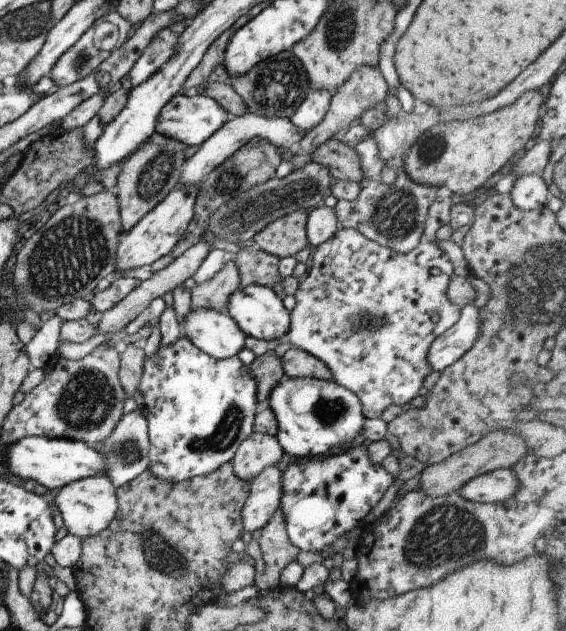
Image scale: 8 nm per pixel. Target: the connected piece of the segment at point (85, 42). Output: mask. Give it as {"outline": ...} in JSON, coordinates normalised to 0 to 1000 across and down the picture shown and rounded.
{"outline":[[[171,32],[106,92],[88,111],[97,139],[117,139],[138,127],[148,127],[163,111],[170,111],[196,82],[180,82],[166,73],[166,54],[173,44]]]}

